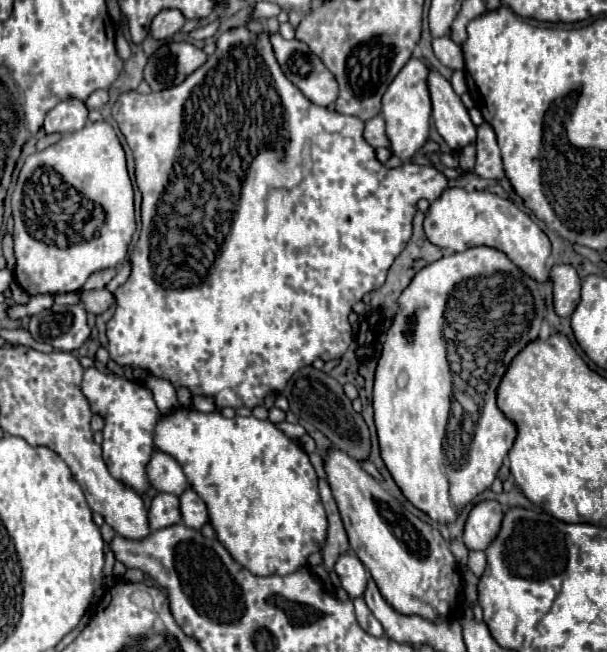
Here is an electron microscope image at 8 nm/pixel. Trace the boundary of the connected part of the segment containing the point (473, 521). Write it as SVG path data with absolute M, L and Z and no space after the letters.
M483 501L473 507L469 513L463 543L471 551L485 551L489 543L493 543L493 535L497 535L497 527L501 527L503 507L497 501Z

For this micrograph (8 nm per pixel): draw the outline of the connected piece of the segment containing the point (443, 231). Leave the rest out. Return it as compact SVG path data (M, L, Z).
M451 187L445 189L443 195L431 203L423 227L427 239L437 247L467 251L471 247L487 245L503 251L533 281L547 283L551 279L547 269L551 241L535 225L535 221L509 199L501 199L489 191L465 191L461 187Z

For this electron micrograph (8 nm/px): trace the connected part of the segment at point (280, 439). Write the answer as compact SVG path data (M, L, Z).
M179 407L159 417L153 443L157 451L165 451L179 461L189 485L207 503L209 523L213 525L217 539L227 547L233 559L253 571L253 575L293 573L305 565L307 555L323 547L327 517L317 493L317 473L303 447L271 421L261 421L253 415L235 415L233 419L227 419L219 411L201 413L197 409Z

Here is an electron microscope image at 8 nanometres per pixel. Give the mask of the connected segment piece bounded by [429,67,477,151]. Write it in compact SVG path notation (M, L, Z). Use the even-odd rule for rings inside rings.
M429 67L429 91L433 103L433 121L437 133L453 151L461 151L467 145L475 145L477 127L469 119L469 111L461 97L453 91L451 83Z

